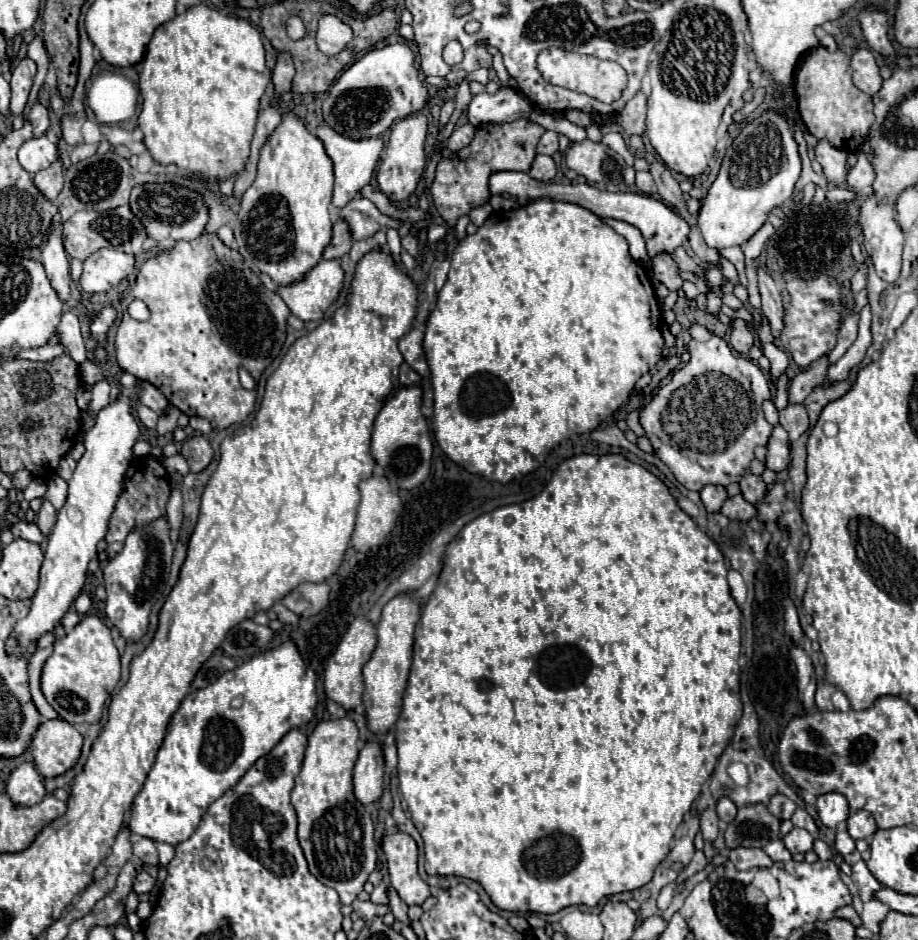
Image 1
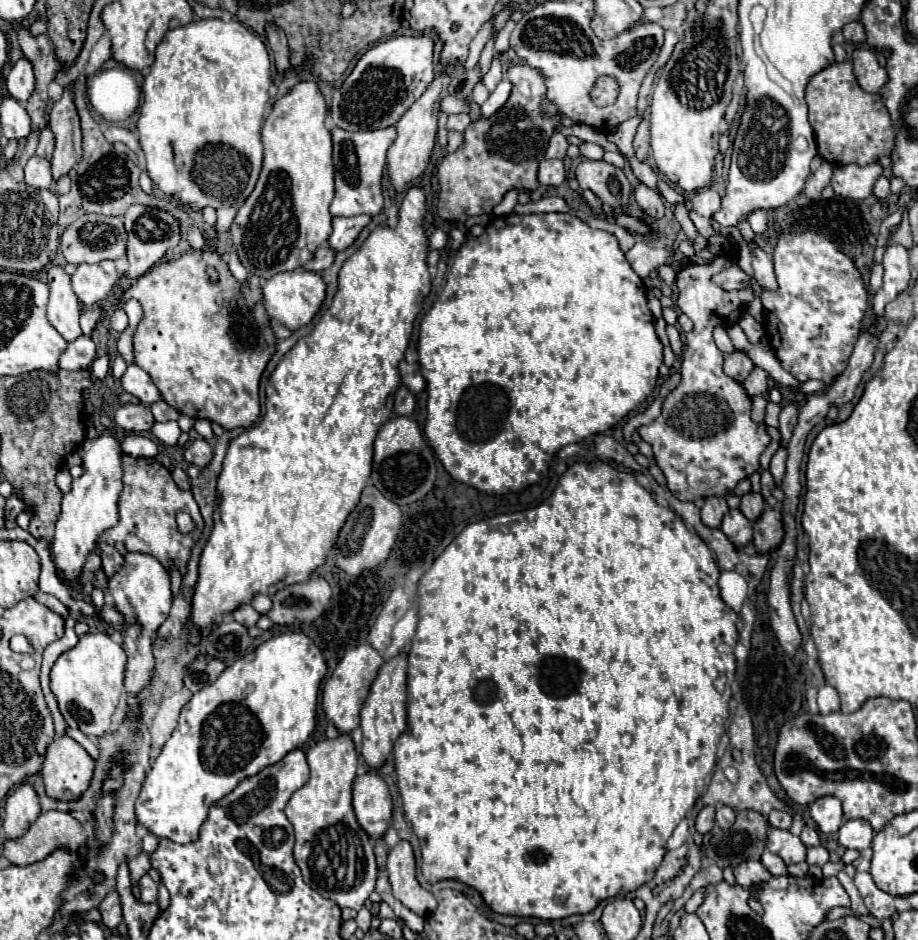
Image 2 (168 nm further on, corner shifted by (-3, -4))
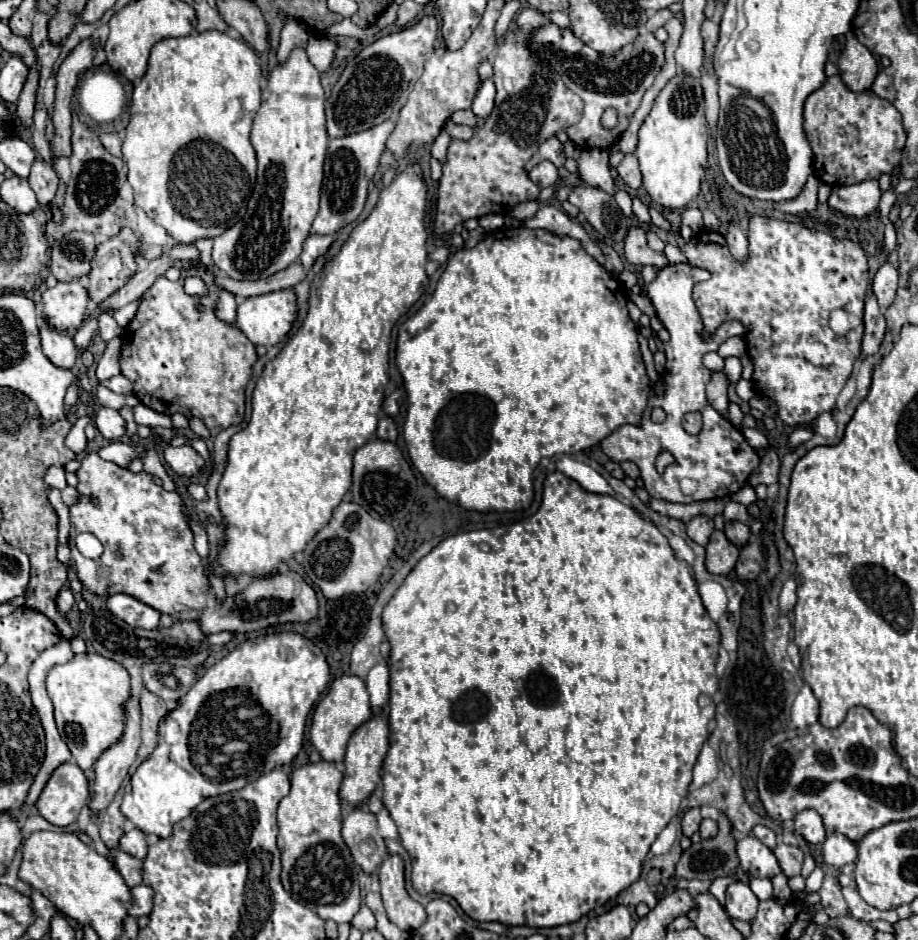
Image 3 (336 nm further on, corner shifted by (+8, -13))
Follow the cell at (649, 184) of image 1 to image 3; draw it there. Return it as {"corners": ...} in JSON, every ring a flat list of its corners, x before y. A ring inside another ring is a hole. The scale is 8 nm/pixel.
{"corners":[[630,227,626,241,624,241,624,257,628,263,632,265,654,265,658,269,662,269,664,265,668,265,668,259,664,253,652,251,646,243,646,229,642,227]]}

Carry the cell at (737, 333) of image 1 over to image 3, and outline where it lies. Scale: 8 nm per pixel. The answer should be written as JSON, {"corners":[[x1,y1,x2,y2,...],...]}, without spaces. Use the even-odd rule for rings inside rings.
{"corners":[[722,371,712,373,710,383,706,385,706,399,710,401,710,405,714,405,714,409,718,409,718,413,722,413,722,417,728,417,728,379]]}

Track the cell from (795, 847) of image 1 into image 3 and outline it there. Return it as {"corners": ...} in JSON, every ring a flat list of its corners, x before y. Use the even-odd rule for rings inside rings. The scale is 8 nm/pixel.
{"corners":[[752,835,738,839,736,853,738,853,740,869,744,873,748,873,750,877,764,879,764,877,772,877,772,875,780,873,780,867,778,867,774,853]]}

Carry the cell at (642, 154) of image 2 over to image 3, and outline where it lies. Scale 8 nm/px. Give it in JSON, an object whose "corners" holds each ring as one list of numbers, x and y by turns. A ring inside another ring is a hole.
{"corners":[[626,155,616,171,618,171,620,179,624,181,624,185,628,189,636,191,636,189,642,187,642,175,640,175,640,169,638,169,638,159,634,155]]}

